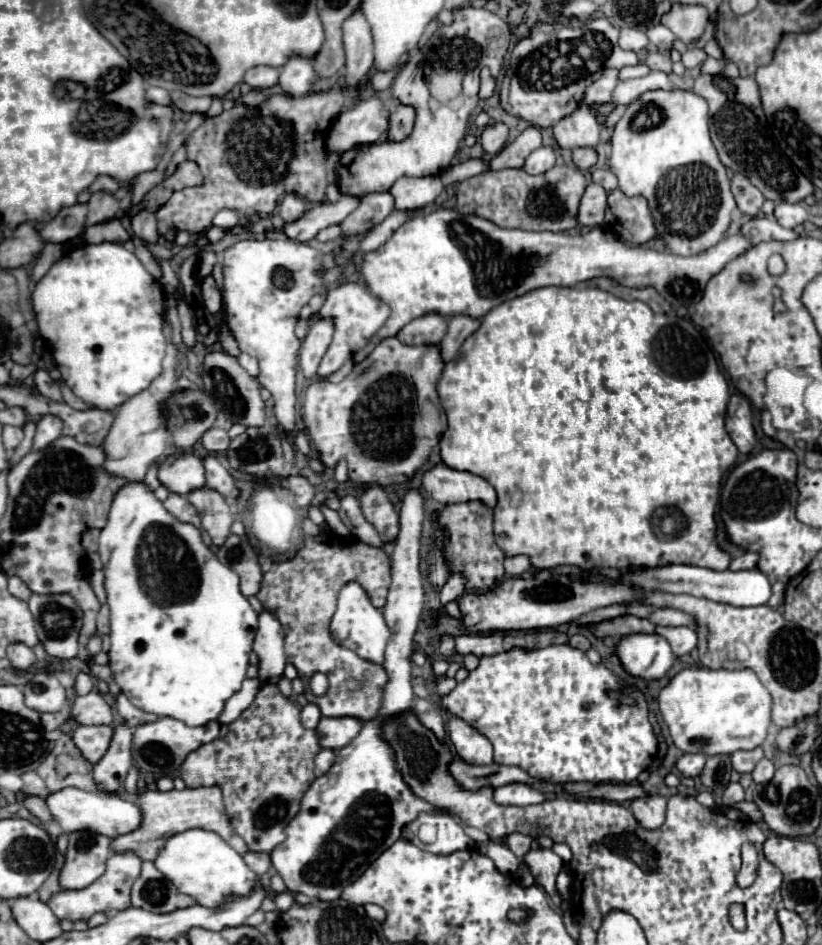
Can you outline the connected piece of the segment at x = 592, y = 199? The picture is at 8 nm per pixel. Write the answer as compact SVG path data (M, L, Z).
M591 183L585 189L585 195L581 199L581 211L579 211L579 223L587 227L597 227L605 219L605 209L607 209L607 193L601 185Z

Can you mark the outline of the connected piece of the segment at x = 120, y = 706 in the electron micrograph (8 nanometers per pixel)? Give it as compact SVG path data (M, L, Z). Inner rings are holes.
M123 693L117 695L117 713L119 713L119 717L121 717L125 723L129 723L131 727L137 727L137 725L141 725L141 723L149 723L149 721L157 721L157 719L159 719L157 715L147 713L147 711L141 711L139 707L131 705L129 699L127 699Z

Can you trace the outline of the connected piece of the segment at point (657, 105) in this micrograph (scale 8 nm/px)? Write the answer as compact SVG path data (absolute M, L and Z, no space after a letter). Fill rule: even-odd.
M675 89L675 91L649 91L645 95L641 95L637 101L633 101L629 105L629 111L623 115L623 119L617 123L615 131L613 131L613 137L611 137L611 159L609 159L609 169L617 175L619 179L619 189L627 195L627 197L635 197L635 195L643 195L649 203L649 209L651 209L651 217L653 217L653 223L657 227L657 233L659 233L659 239L665 243L665 247L675 253L675 255L697 255L709 247L713 247L715 243L719 243L723 237L725 237L725 231L729 229L731 225L731 213L735 209L735 199L729 191L729 175L727 175L727 169L725 165L719 161L717 157L717 151L711 143L711 137L709 137L709 115L707 115L709 107L705 103L705 99L701 99L699 95L691 93L691 91L681 91L681 89Z

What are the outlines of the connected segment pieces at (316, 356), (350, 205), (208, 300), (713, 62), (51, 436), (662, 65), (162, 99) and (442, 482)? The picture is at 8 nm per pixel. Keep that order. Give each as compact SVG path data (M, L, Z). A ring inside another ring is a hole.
M317 317L313 321L307 337L303 339L301 349L299 349L299 367L301 367L301 371L307 379L317 373L321 357L325 355L327 347L331 345L333 331L335 331L335 321L333 319Z
M341 195L341 199L337 203L321 203L313 209L309 209L301 219L293 221L293 223L285 223L283 231L289 239L295 241L311 241L315 239L315 235L329 227L329 225L337 225L341 223L349 213L353 213L361 203L361 197L355 195Z
M213 275L205 277L205 281L203 281L203 301L205 301L205 307L209 313L219 313L223 307L221 291L219 291Z
M707 57L703 67L701 67L701 73L711 73L711 75L717 75L717 73L723 73L725 69L725 57L721 59L715 59L715 57Z
M45 415L45 417L37 423L37 433L35 433L35 441L33 441L33 451L45 449L45 447L47 447L49 443L53 443L59 435L61 435L61 419L57 419L55 415Z
M649 51L647 55L645 55L645 59L643 59L643 63L651 69L651 71L665 71L665 73L671 73L673 69L671 69L671 59L667 57L667 55L663 55L663 53L657 53L657 51Z
M147 87L147 95L153 103L171 103L171 93L163 87Z
M437 465L423 475L425 491L443 505L481 501L487 507L497 505L495 489L479 475L467 471L455 471L445 465Z

